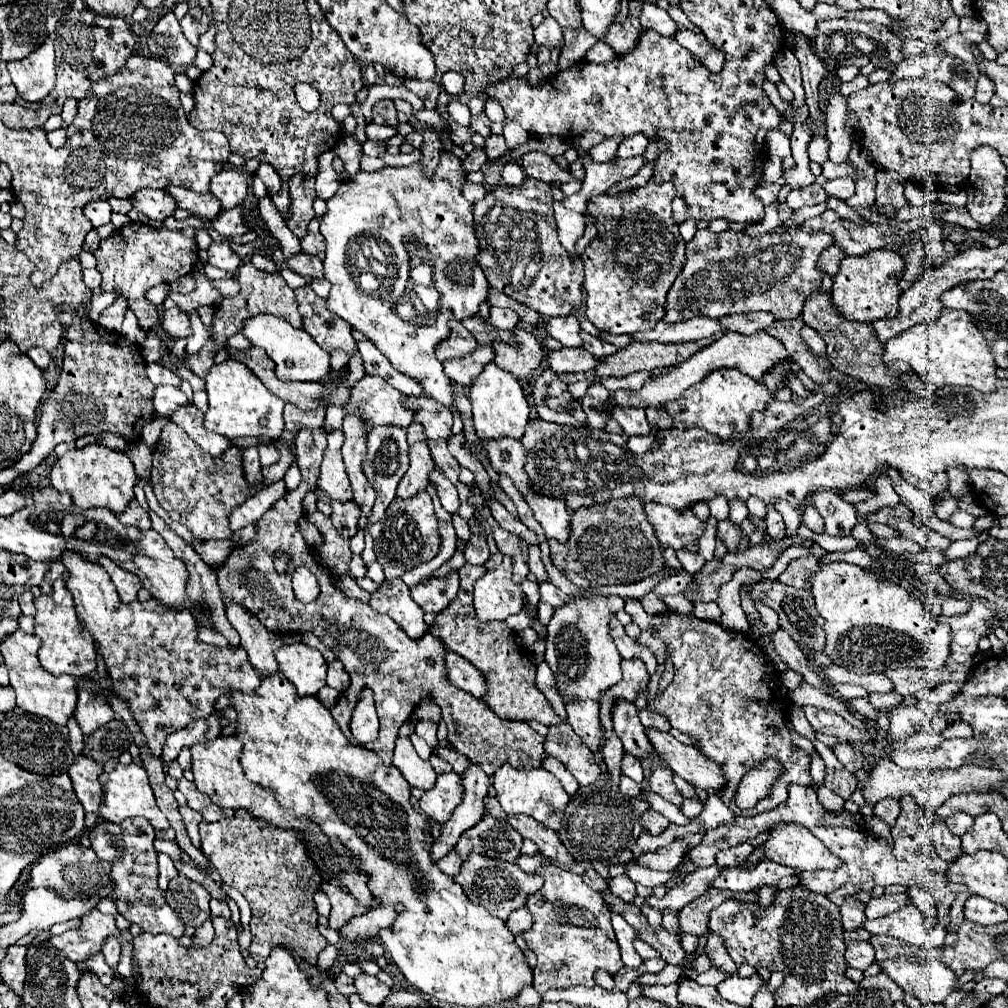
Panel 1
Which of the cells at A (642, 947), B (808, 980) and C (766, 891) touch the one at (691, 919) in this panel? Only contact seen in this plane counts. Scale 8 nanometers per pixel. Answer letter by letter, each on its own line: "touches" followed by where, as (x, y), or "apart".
A: apart
B: touches (723, 902)
C: touches (756, 896)

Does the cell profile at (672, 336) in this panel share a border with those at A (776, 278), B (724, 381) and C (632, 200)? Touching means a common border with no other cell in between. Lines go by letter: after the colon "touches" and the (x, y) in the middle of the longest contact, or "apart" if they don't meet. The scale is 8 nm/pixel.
A: touches (689, 319)
B: apart
C: touches (647, 329)

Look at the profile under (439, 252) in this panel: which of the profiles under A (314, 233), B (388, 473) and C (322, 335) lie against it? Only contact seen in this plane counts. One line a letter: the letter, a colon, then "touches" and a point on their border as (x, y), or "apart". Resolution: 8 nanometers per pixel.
A: touches (322, 235)
B: apart
C: touches (338, 315)

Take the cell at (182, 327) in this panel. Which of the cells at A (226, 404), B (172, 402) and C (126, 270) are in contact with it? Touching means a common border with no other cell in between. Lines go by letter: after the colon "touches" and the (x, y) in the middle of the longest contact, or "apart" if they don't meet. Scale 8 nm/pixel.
A: apart
B: apart
C: touches (159, 318)

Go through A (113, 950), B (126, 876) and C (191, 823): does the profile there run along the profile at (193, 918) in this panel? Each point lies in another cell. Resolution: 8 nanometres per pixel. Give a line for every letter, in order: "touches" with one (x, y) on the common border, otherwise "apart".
A: apart
B: touches (174, 910)
C: apart

